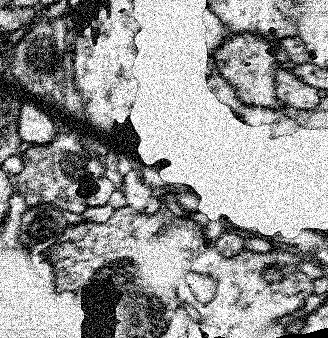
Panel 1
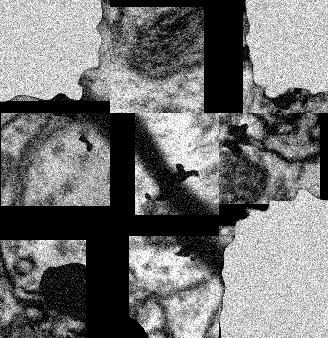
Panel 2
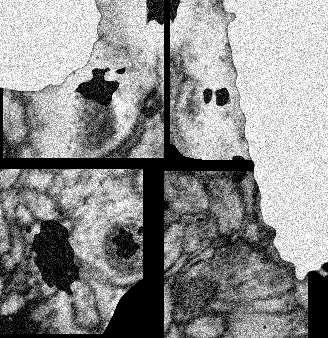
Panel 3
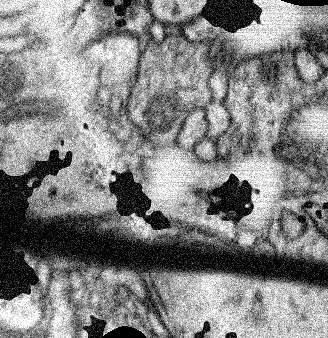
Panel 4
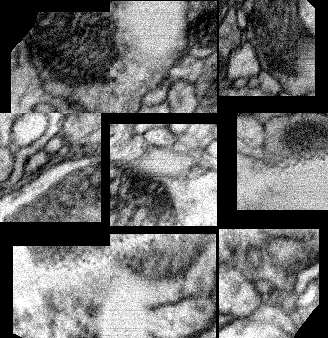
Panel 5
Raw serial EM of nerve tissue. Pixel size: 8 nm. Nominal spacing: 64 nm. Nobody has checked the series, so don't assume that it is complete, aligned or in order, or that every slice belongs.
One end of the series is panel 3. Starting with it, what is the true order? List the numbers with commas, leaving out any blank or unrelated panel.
3, 2, 4, 1, 5

